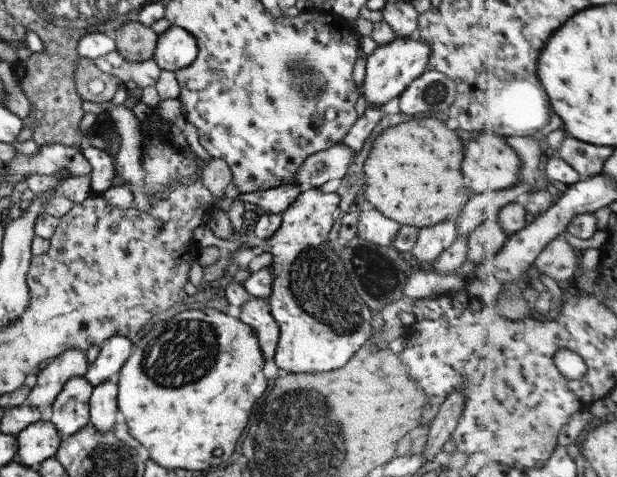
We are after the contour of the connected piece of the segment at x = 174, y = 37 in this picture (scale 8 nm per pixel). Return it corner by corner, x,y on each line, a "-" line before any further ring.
170,25
165,32
157,34
155,50
151,59
162,70
177,71
190,66
197,56
196,40
188,31

